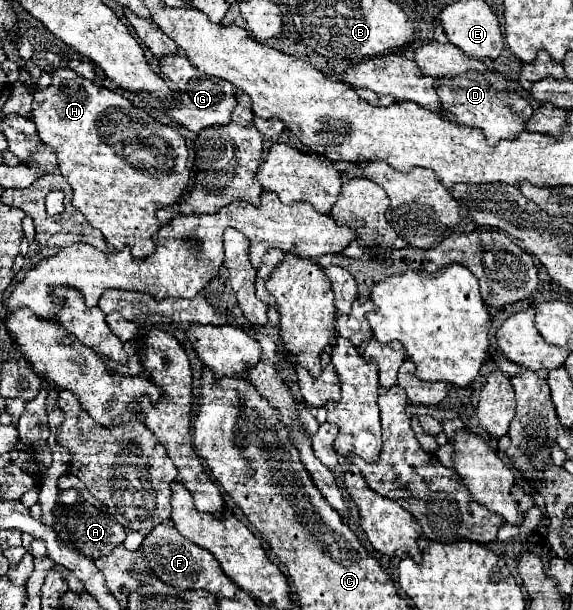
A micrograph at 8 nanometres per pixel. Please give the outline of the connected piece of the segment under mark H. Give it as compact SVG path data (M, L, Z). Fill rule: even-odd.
M56 69L52 77L52 85L32 97L32 119L42 143L56 151L60 173L74 189L72 205L92 227L98 227L104 233L110 247L122 251L128 245L134 259L146 259L154 253L152 237L160 229L156 211L180 203L184 191L190 187L190 171L186 165L188 145L184 137L166 117L160 107L162 101L154 103L150 99L146 107L136 107L126 97L106 87L98 87L96 83L76 75L72 69Z

